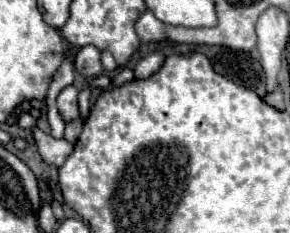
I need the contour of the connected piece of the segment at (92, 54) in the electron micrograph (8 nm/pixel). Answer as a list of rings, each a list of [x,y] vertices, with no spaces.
[[[85,45],[77,51],[75,55],[75,69],[87,77],[87,79],[93,79],[97,75],[103,73],[103,65],[101,65],[101,51],[93,45]]]

